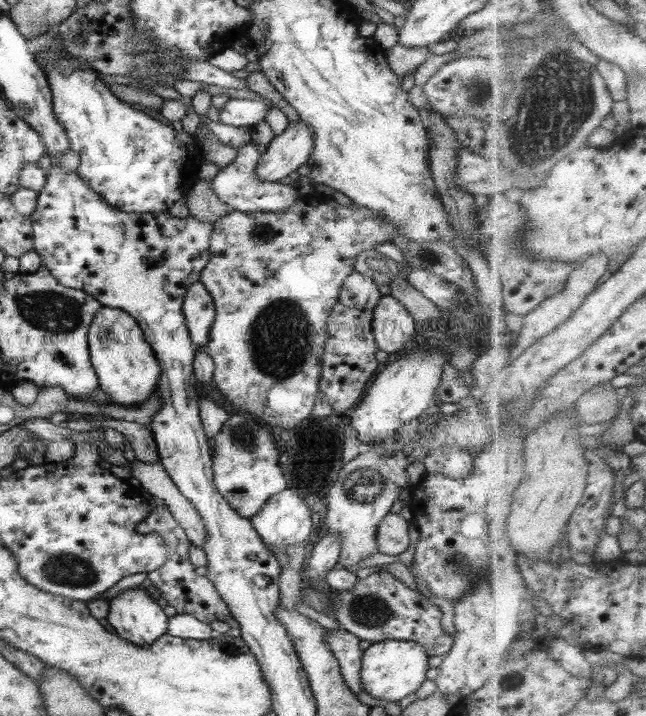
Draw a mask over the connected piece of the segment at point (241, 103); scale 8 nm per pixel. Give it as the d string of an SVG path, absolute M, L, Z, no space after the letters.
M232 99L219 108L219 122L228 126L254 126L265 118L268 106L272 106L268 99Z

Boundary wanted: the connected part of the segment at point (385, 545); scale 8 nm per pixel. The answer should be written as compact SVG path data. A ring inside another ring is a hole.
M388 513L376 529L378 553L397 556L410 546L409 522L402 516Z

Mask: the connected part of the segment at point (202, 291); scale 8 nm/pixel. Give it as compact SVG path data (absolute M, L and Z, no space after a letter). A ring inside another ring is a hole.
M199 280L186 289L182 312L194 344L197 348L206 346L215 319L215 304L209 290Z

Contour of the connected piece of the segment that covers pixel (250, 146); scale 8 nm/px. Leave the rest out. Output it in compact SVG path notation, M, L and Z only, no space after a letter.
M254 142L243 144L237 151L237 157L224 168L221 168L218 174L211 180L212 188L216 197L234 211L243 213L251 212L282 212L290 209L294 203L302 200L299 189L292 185L280 183L280 181L272 181L262 179L255 173L260 152L256 149Z

